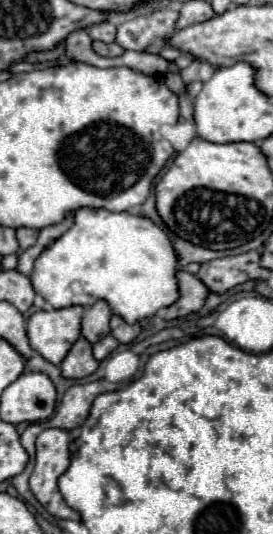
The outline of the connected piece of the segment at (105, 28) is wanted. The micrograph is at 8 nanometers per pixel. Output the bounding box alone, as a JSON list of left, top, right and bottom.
[88,22,116,42]

